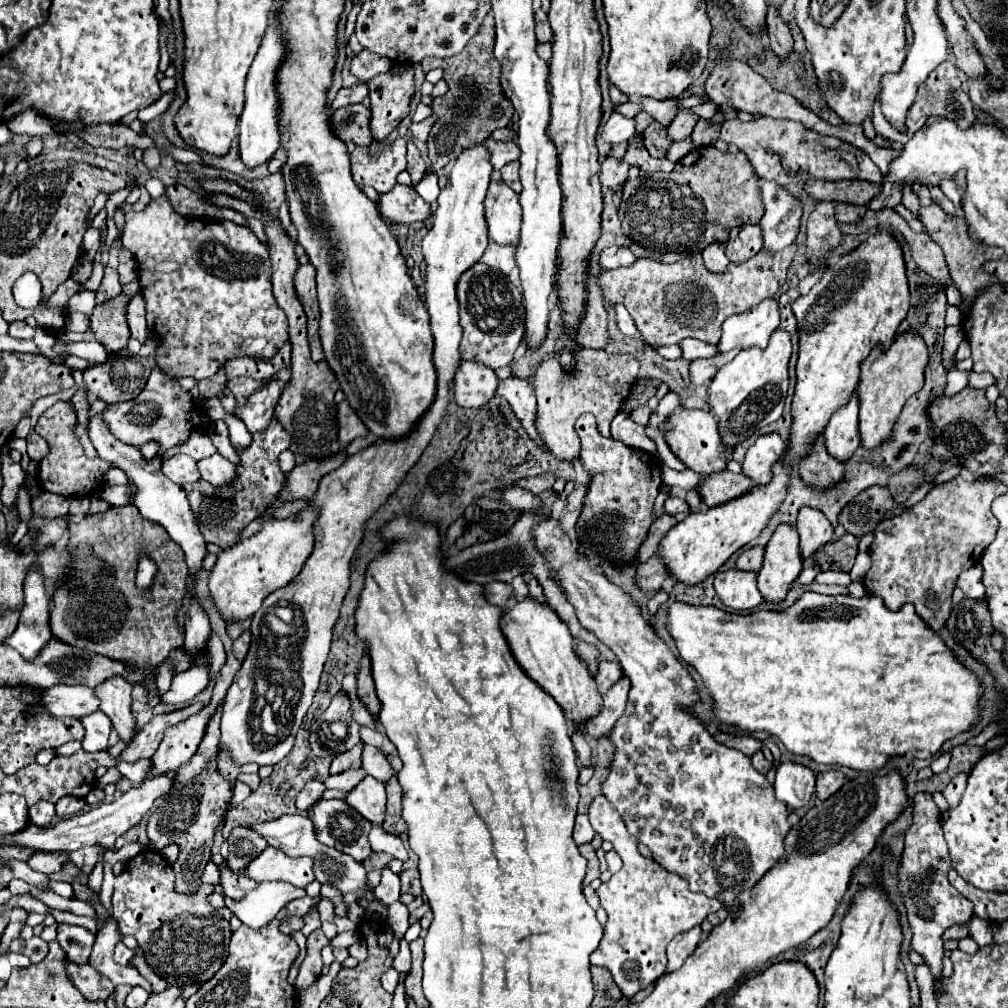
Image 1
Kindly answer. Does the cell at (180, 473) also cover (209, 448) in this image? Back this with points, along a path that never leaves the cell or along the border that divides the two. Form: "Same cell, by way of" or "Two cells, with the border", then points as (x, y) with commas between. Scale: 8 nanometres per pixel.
Two cells, with the border (164, 461), (171, 459), (176, 454), (183, 454), (189, 455), (197, 462)

